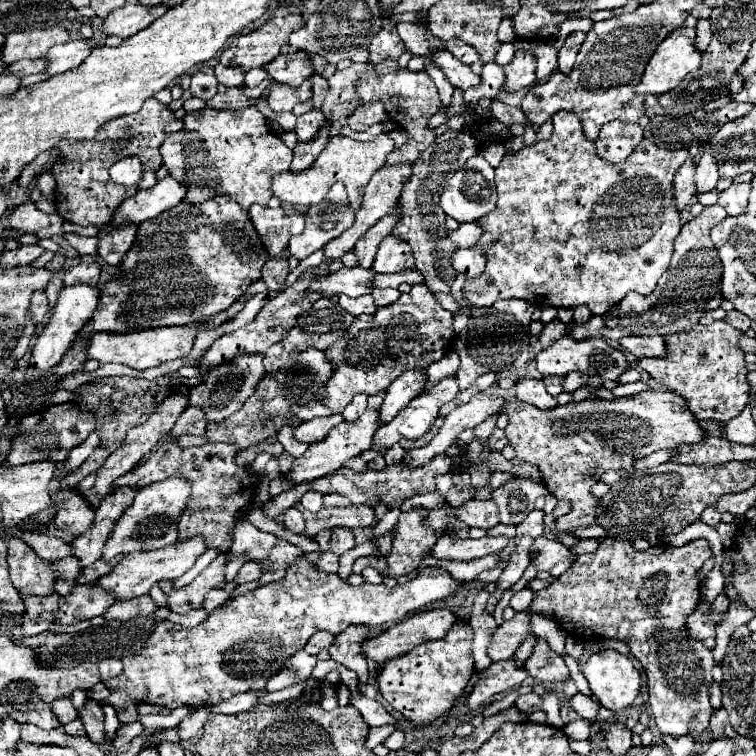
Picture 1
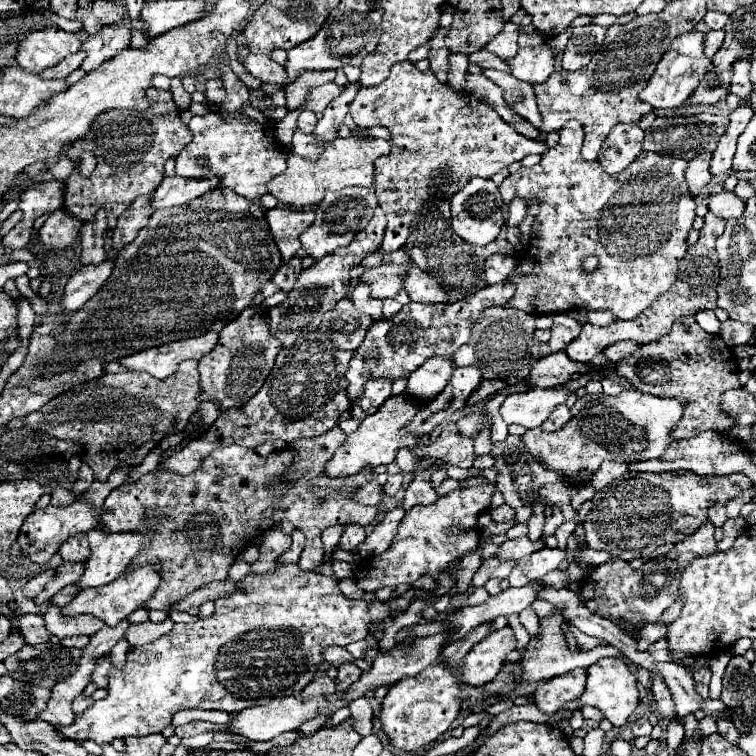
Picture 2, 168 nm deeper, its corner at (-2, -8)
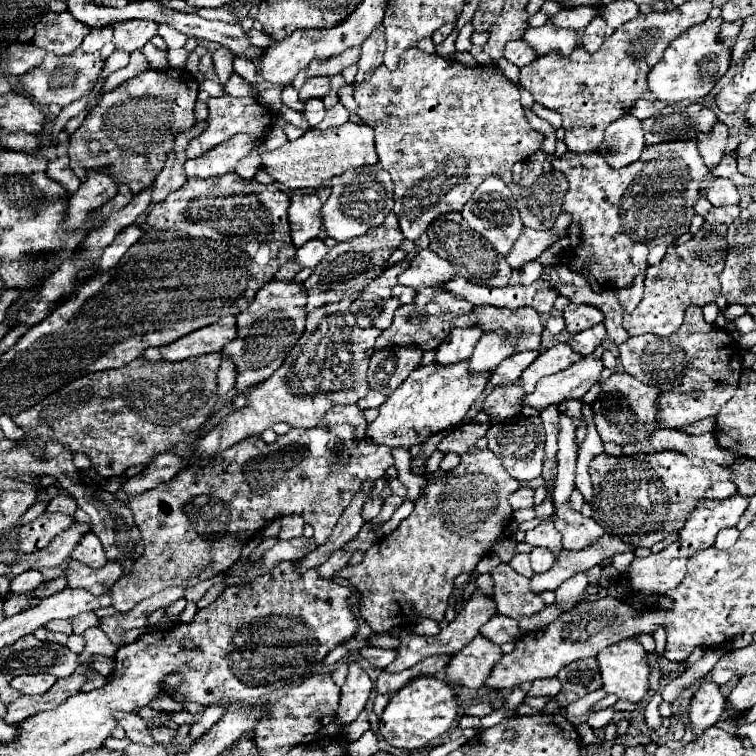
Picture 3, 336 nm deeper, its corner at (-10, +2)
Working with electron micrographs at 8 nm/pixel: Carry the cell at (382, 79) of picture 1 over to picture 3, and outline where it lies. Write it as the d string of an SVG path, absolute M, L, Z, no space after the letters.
M412 47L402 53L394 71L380 65L370 79L354 85L354 99L358 103L356 115L360 123L376 131L376 153L382 169L392 175L394 213L406 239L418 239L434 219L452 211L462 211L474 189L486 177L498 175L510 185L514 163L528 159L544 141L542 133L534 131L526 121L518 87L496 63L466 67L454 59L444 59L436 53L424 53Z

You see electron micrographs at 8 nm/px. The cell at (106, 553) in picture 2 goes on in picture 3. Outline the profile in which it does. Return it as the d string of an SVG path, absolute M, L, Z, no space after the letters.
M108 561L102 569L90 569L86 565L68 565L64 573L68 587L80 587L92 595L102 595L112 589L112 585L122 577L122 565Z

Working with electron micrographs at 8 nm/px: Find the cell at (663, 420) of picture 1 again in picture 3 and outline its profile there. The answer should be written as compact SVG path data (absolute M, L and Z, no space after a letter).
M614 373L604 383L600 383L600 387L602 387L600 397L594 401L592 409L594 409L598 433L602 435L604 443L612 441L618 445L626 445L626 443L634 443L634 441L644 441L656 429L656 425L658 425L656 399L660 395L658 389L640 383L636 377L632 377L628 373Z

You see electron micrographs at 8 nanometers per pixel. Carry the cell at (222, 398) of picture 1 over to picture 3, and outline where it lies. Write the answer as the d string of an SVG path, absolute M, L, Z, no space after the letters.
M270 281L254 297L252 305L238 313L238 337L230 341L222 353L238 369L236 389L244 391L266 381L296 345L306 325L306 289L298 281Z

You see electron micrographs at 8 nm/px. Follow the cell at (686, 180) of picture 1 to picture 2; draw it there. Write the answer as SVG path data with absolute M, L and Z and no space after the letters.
M702 153L702 155L696 155L694 159L688 161L688 169L686 169L686 183L688 183L688 191L690 195L700 195L702 189L708 185L708 181L712 179L710 177L710 159L712 155L710 153Z

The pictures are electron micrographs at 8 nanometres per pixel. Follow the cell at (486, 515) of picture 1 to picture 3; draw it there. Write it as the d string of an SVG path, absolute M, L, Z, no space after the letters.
M520 487L516 493L510 495L512 509L526 509L534 507L534 487Z

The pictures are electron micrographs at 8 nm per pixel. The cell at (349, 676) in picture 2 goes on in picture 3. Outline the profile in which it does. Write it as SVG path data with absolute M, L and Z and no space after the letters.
M350 663L350 671L346 683L340 687L340 705L330 725L326 725L320 733L324 737L338 737L342 727L350 725L364 709L372 691L372 681L368 679L366 671L358 663Z

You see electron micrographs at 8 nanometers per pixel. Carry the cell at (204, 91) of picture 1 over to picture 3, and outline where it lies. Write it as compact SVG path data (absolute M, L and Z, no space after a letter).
M236 73L228 79L226 93L232 95L232 97L252 97L254 95L252 93L252 85L246 79L242 79L240 75L236 75Z

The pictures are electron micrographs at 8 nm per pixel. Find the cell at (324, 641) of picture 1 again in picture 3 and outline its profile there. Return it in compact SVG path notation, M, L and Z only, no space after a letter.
M366 647L360 651L360 657L368 659L374 667L378 669L386 669L386 665L390 665L396 657L396 651L390 649L374 649L374 647Z

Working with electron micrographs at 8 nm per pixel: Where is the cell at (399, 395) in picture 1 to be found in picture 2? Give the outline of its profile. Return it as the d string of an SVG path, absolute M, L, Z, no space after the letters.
M432 357L422 367L418 367L414 373L410 373L404 393L416 403L430 401L446 387L452 371L454 371L452 359Z

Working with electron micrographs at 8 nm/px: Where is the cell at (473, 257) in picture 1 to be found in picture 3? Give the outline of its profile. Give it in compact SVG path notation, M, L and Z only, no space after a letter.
M524 227L524 235L520 237L520 241L516 241L516 245L512 247L510 255L506 257L508 265L518 269L528 261L534 261L542 255L544 249L548 249L558 237L552 231L534 231L530 227Z

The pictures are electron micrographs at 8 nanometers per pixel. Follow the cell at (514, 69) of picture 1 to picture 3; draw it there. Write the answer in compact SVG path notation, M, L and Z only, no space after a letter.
M546 21L542 27L530 27L524 35L524 41L528 41L540 55L546 55L554 49L558 49L562 55L568 55L578 47L580 35L572 29L556 27L552 21Z

